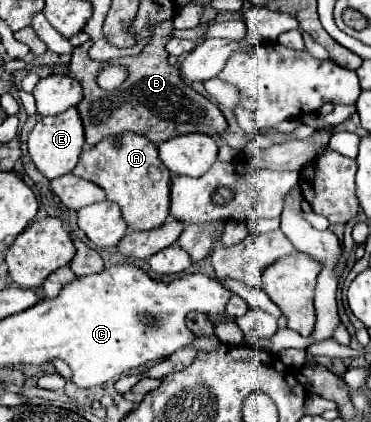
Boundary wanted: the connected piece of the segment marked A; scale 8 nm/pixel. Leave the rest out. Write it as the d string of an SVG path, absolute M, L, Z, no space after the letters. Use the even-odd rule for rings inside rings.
M135 133L107 137L81 153L73 173L77 177L83 177L99 185L107 193L107 199L119 205L121 215L129 229L149 231L165 223L169 189L171 189L171 173L159 159L157 145L151 143L147 137L135 135Z

